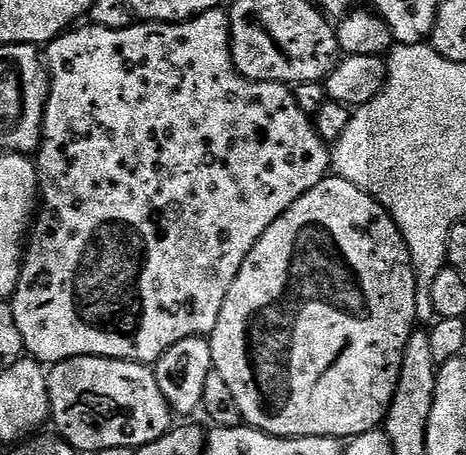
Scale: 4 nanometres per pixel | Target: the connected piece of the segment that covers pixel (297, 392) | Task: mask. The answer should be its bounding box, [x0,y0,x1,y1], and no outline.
[208,174,420,438]

